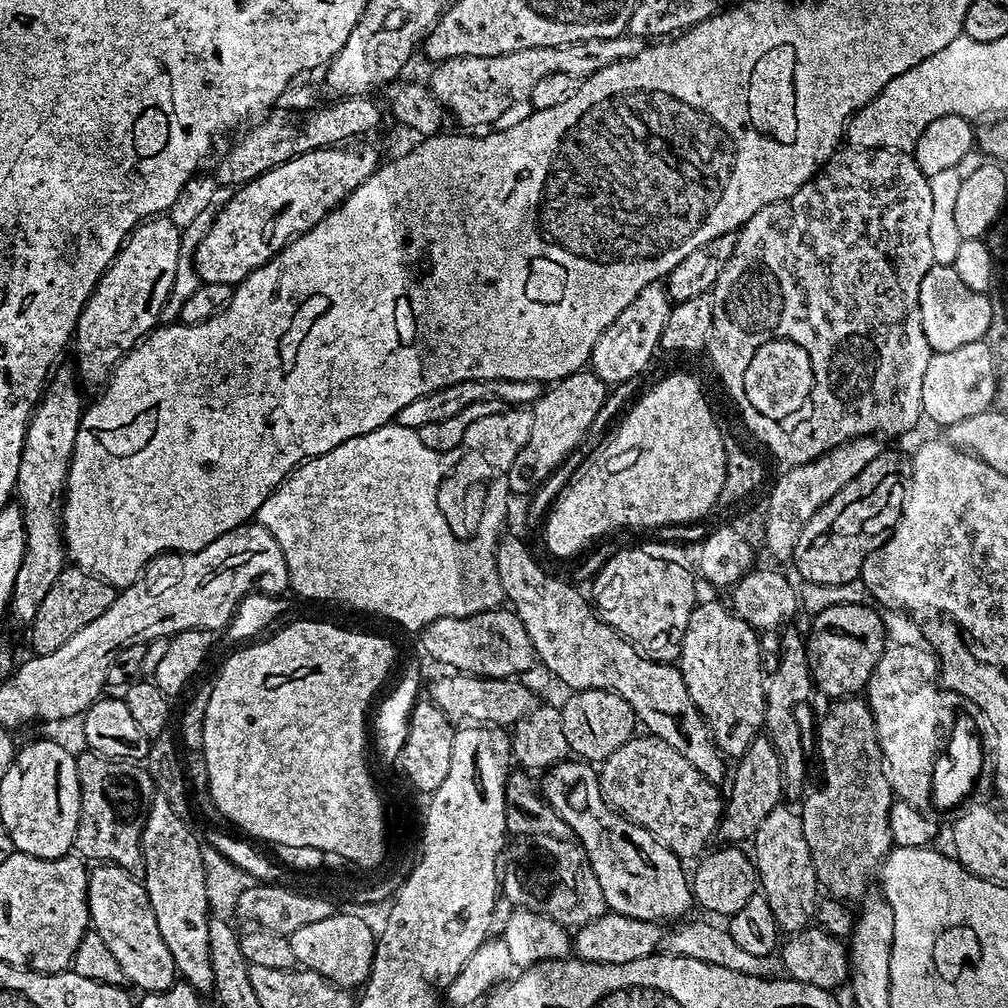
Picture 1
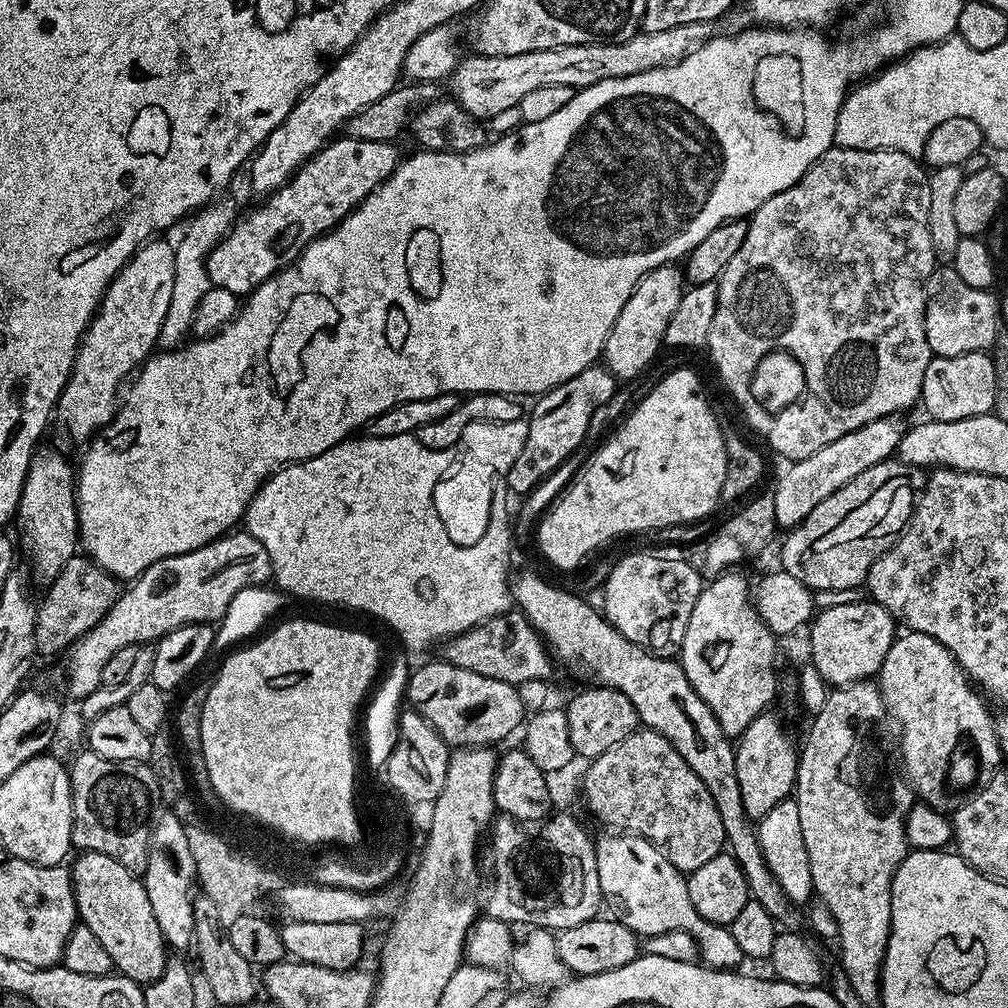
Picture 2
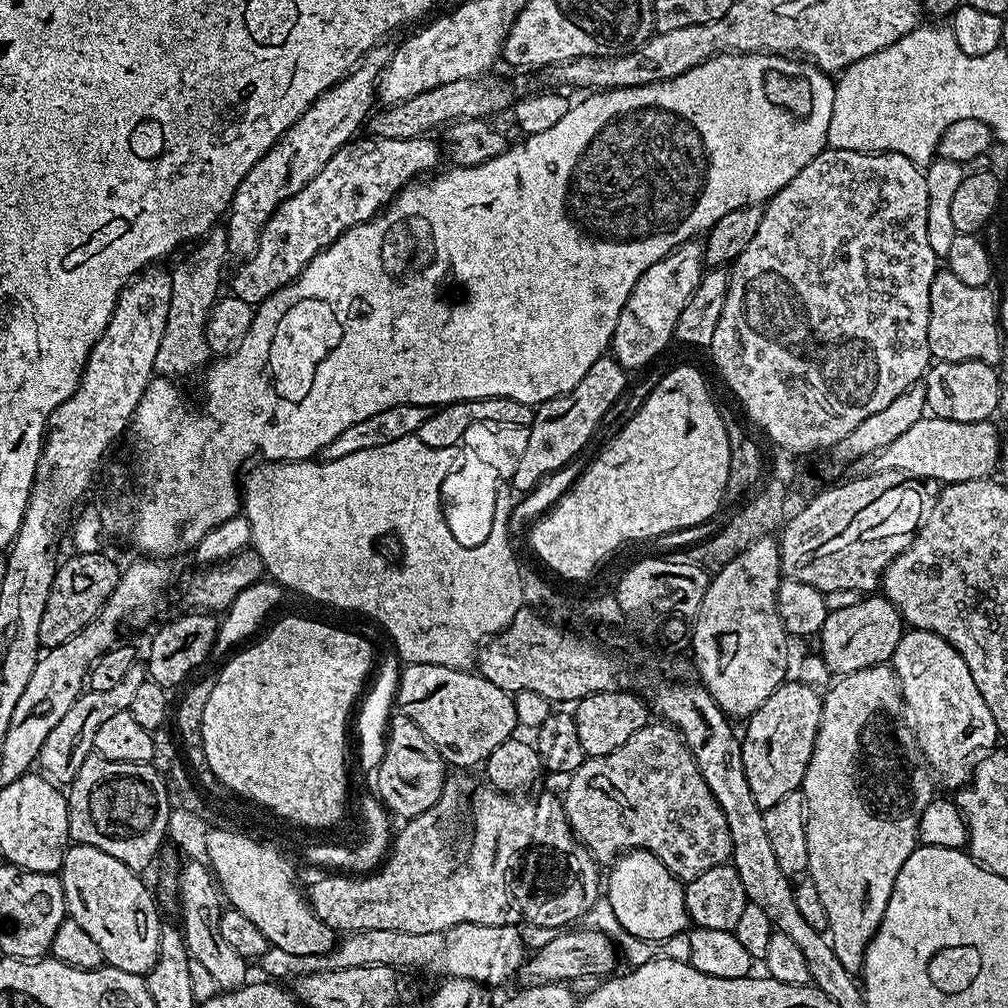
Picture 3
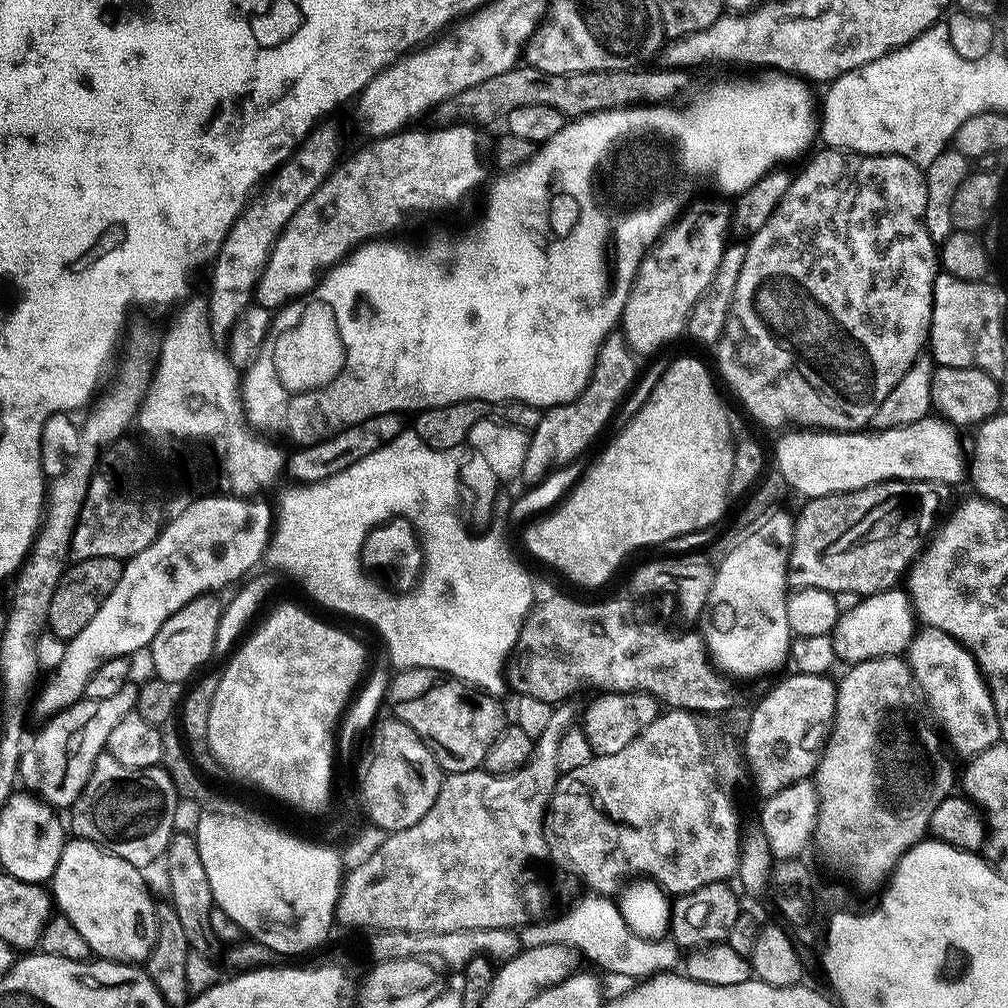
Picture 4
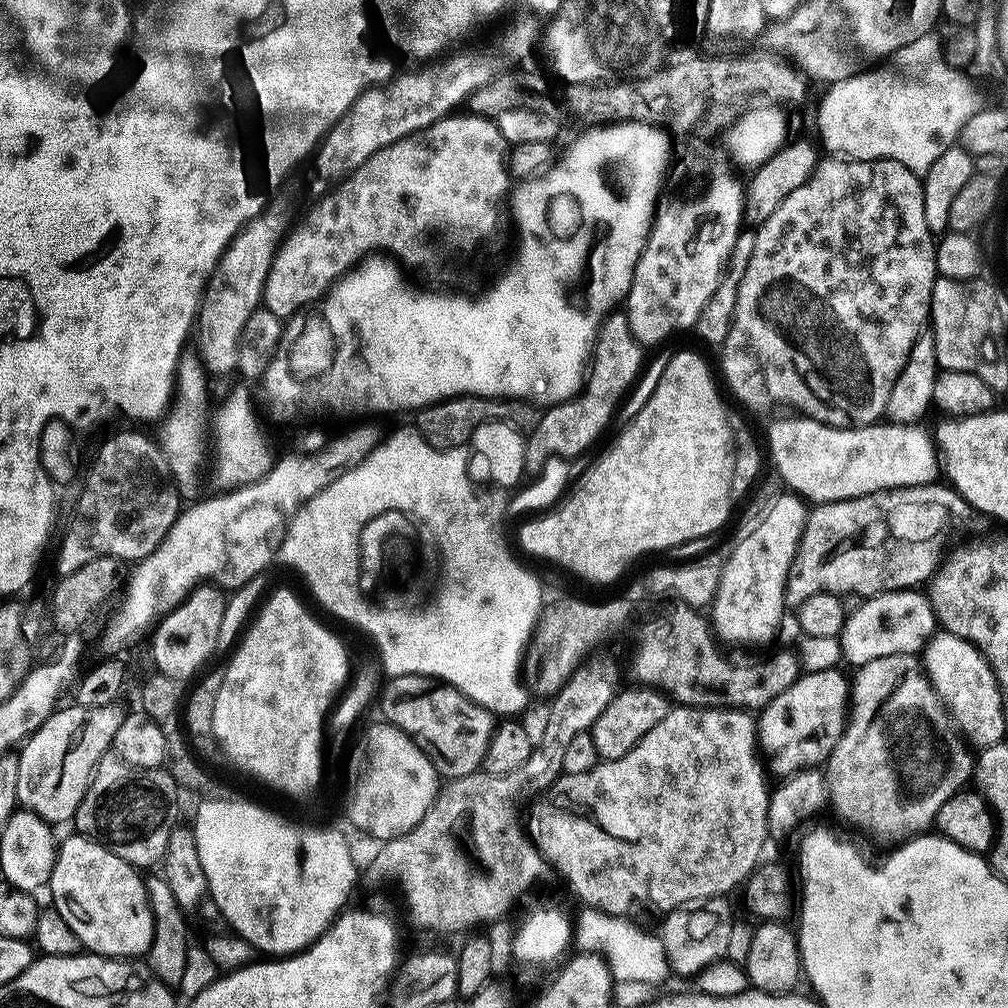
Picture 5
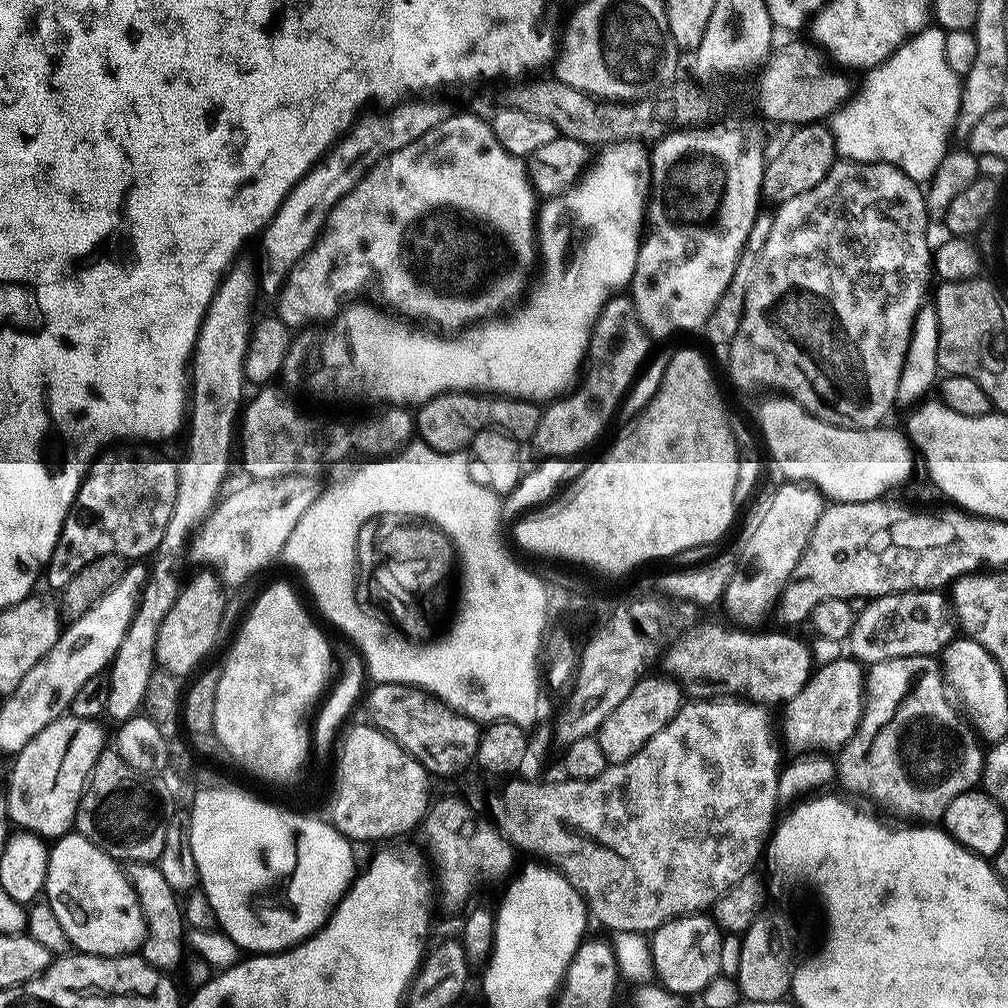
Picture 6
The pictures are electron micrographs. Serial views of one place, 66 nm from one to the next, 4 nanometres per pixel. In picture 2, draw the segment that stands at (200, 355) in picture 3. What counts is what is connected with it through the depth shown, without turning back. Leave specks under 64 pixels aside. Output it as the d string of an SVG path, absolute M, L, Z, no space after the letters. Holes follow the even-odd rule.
M224 192L215 197L211 203L199 209L192 217L186 232L180 242L175 245L174 285L170 294L169 309L163 318L162 330L159 332L157 345L164 350L179 347L189 335L194 316L194 310L206 290L211 287L209 282L207 259L214 246L224 239L226 233L236 222L240 210L234 197Z

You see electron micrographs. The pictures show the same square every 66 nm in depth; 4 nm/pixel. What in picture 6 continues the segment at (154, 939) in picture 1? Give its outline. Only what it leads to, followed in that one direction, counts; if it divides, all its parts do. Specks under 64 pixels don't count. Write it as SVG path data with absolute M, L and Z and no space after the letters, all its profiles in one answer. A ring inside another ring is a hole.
M72 830L59 837L48 853L43 895L66 930L77 953L90 956L127 956L143 945L148 932L140 896L121 861ZM56 844L56 845L55 845Z

